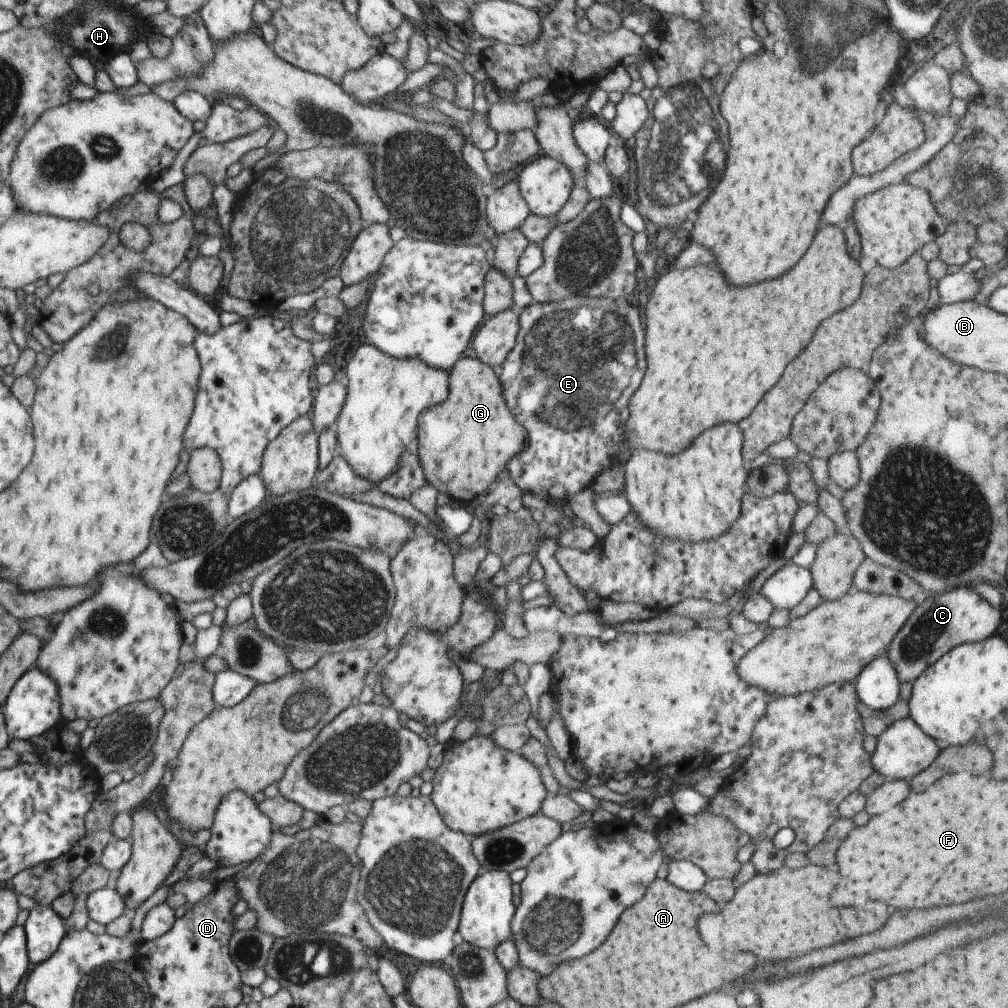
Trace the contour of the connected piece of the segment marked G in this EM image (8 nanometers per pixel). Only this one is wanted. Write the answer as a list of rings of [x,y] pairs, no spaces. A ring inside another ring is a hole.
[[[460,356],[450,372],[450,394],[448,398],[434,406],[426,407],[420,416],[420,434],[417,436],[415,451],[425,472],[427,484],[432,485],[438,492],[445,492],[450,498],[464,502],[480,496],[494,480],[505,470],[507,462],[518,454],[527,444],[529,438],[526,427],[518,424],[510,414],[497,370],[483,363],[478,357]]]

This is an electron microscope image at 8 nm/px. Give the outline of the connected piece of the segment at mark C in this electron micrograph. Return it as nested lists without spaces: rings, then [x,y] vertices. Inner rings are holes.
[[[962,585],[954,587],[946,592],[938,594],[927,594],[925,600],[921,600],[916,604],[914,612],[910,618],[906,620],[904,626],[894,635],[893,641],[887,652],[891,663],[895,666],[901,684],[903,682],[914,682],[931,664],[934,664],[939,658],[942,658],[951,648],[958,645],[976,642],[991,637],[998,630],[998,626],[1002,624],[1002,610],[995,608],[992,604],[982,599],[973,586]]]

